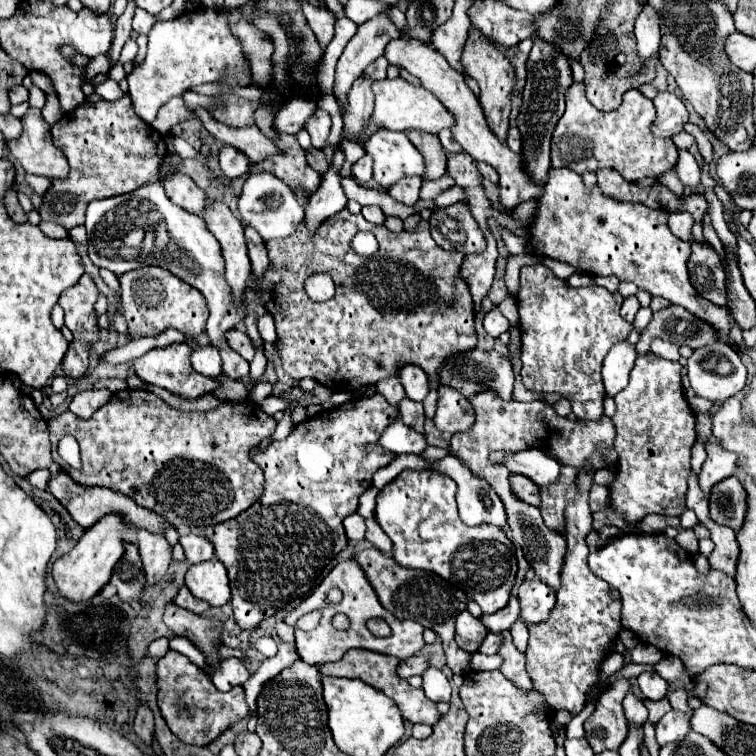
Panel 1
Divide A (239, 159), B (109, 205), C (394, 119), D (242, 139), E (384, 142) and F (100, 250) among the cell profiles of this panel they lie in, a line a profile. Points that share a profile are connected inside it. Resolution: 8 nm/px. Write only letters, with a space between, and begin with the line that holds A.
A
B F
C
D
E

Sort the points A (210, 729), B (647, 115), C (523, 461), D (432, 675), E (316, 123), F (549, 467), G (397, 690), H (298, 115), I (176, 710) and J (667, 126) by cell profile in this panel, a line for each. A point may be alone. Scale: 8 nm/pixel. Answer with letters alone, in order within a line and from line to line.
A I
B
C F
D
E
G
H
J

